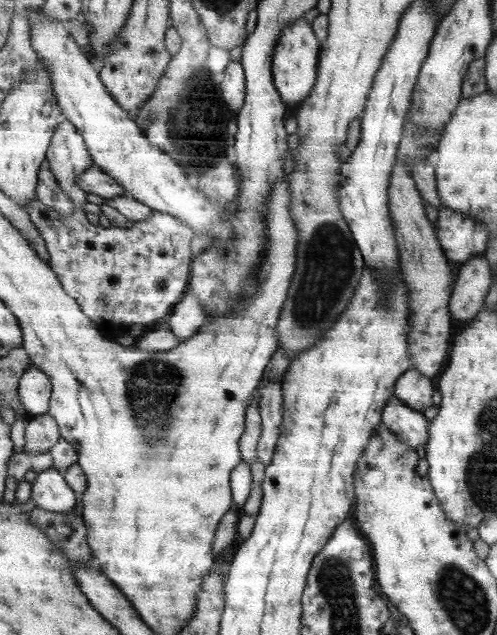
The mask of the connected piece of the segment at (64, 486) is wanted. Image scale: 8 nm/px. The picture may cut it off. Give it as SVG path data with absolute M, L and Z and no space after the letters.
M50 468L32 476L31 486L32 501L41 509L69 512L77 506L77 494L60 470Z

